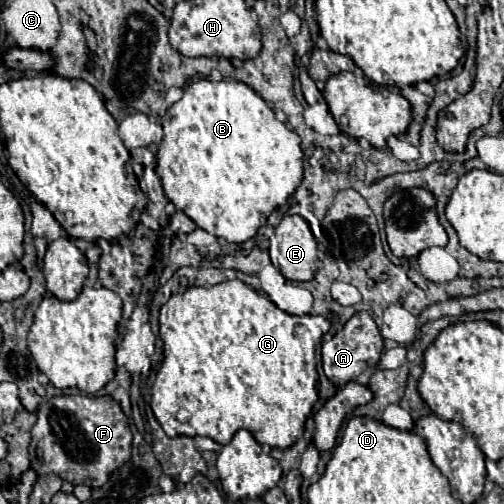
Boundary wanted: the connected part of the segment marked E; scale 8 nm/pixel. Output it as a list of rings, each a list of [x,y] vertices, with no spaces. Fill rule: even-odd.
[[[285,216],[269,238],[270,260],[287,280],[307,282],[317,272],[317,242],[301,216]]]

